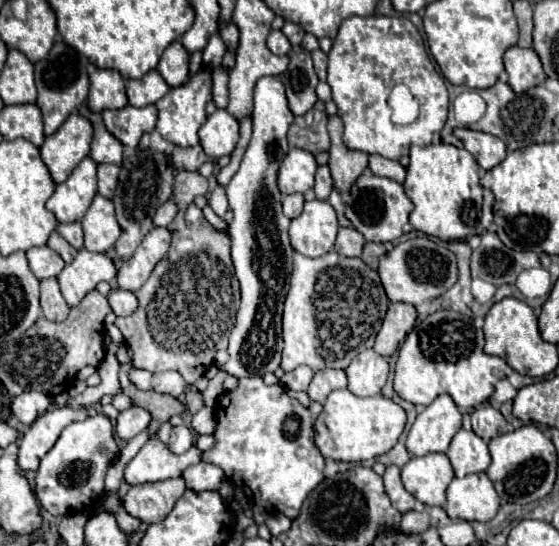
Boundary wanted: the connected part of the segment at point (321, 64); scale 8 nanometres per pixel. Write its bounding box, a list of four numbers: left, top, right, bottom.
[313,50,327,80]

